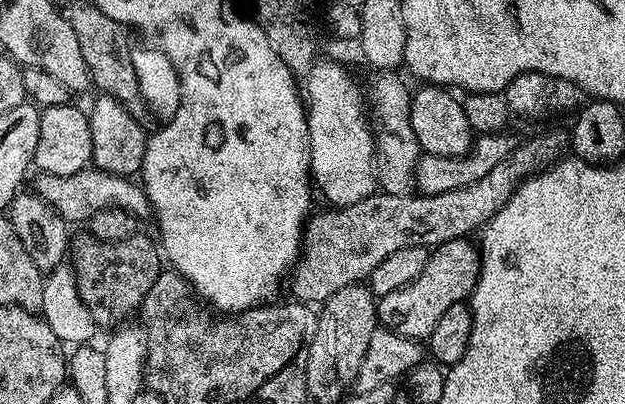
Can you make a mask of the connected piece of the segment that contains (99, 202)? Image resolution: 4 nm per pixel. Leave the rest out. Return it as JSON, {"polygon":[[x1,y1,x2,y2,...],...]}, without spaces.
{"polygon":[[92,166,79,170,79,174,66,176,37,172,32,180,32,191,43,197,66,222,74,222,73,220,88,222,99,210,112,207,124,208,129,215,138,218,144,218,145,215,148,217,151,212,145,189,136,179,127,176,112,176]]}

